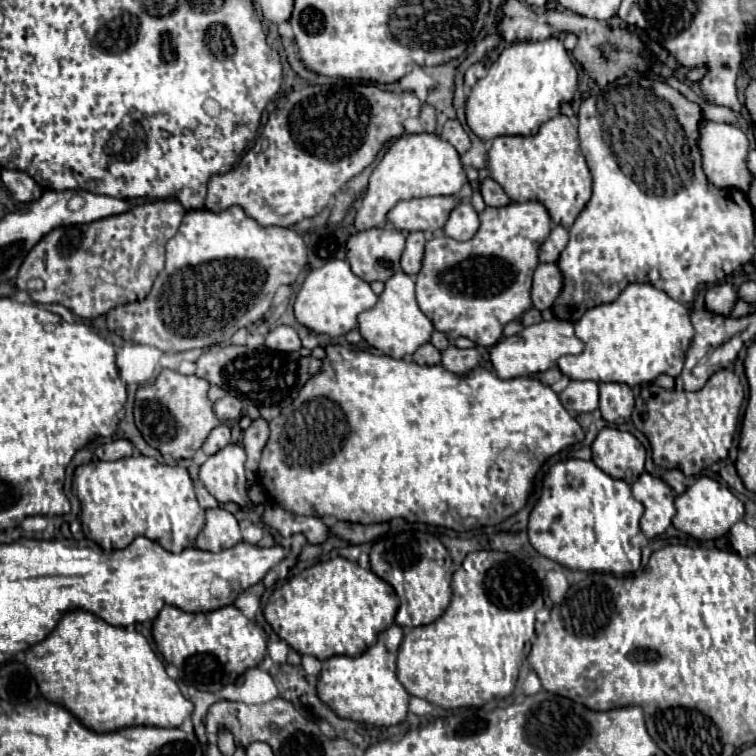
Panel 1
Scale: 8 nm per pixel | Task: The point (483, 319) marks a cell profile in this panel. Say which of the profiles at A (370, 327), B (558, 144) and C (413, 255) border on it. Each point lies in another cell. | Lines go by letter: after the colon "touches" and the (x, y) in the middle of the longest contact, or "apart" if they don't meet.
A: touches (419, 306)
B: touches (539, 203)
C: touches (423, 257)

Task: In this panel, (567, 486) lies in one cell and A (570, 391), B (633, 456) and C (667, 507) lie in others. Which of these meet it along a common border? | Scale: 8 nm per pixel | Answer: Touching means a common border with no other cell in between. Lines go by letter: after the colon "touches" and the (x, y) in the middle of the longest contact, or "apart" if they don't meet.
A: apart
B: touches (609, 475)
C: touches (639, 503)

